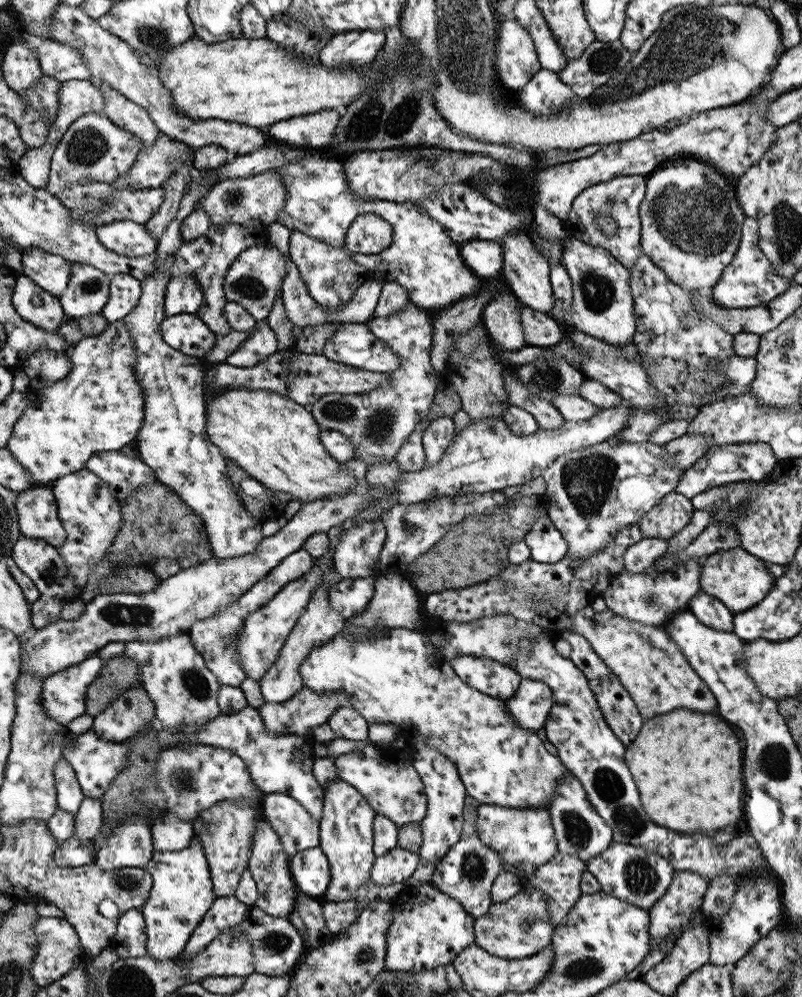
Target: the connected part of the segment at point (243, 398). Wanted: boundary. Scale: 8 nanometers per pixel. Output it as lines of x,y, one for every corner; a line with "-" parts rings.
235,388
208,394
206,406
210,440
222,450
227,460
233,460
241,466
251,476
252,481
257,480
275,492
288,493
292,499
298,499
302,504
346,494
360,483
360,479
348,473
344,463
338,462
327,452
321,442
321,425
313,417
312,411
288,396
271,390

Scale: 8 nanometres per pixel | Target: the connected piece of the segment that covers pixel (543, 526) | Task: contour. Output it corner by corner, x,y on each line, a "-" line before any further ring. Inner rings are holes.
539,513
524,535
523,540
531,550
533,561
554,564
565,558
568,550
566,539
549,520
549,516

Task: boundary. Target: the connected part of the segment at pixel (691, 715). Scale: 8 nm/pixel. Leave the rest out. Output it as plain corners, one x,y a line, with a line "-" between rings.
684,708
654,716
644,722
636,740
626,749
625,762
640,790
645,813
660,826
688,834
696,831
712,834
720,829
734,828
736,820
742,816
742,746
732,728
718,716

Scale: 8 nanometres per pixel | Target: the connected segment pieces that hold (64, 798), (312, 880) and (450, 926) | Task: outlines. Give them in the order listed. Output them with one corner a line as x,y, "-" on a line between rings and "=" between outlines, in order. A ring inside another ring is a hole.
64,756
58,761
54,771
57,786
57,808
76,814
85,800
82,788
76,781
76,773
=
320,847
296,854
290,861
299,890
310,897
324,898
332,884
330,860
=
431,883
405,886
390,900
393,921
387,929
387,953
384,969
398,971
432,970
451,964
452,959
470,943
475,942
474,921
456,900
438,890

